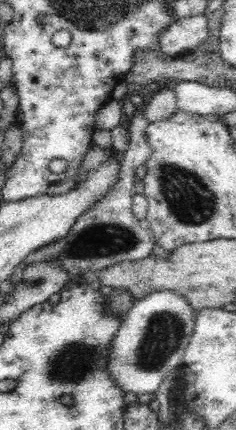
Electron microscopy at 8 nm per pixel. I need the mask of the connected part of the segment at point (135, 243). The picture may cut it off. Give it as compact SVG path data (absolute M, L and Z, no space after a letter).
M143 112L136 117L130 117L130 125L128 125L130 143L128 149L121 155L122 167L120 167L118 179L112 185L112 189L102 199L98 199L96 205L88 207L88 211L84 211L76 219L76 223L72 223L68 236L30 253L24 258L23 265L32 265L36 261L50 263L58 258L61 267L68 271L70 277L74 277L83 276L89 270L101 271L122 261L134 262L154 255L157 241L150 228L150 222L146 218L140 220L132 213L135 170L152 155L152 146L146 139L148 124Z

